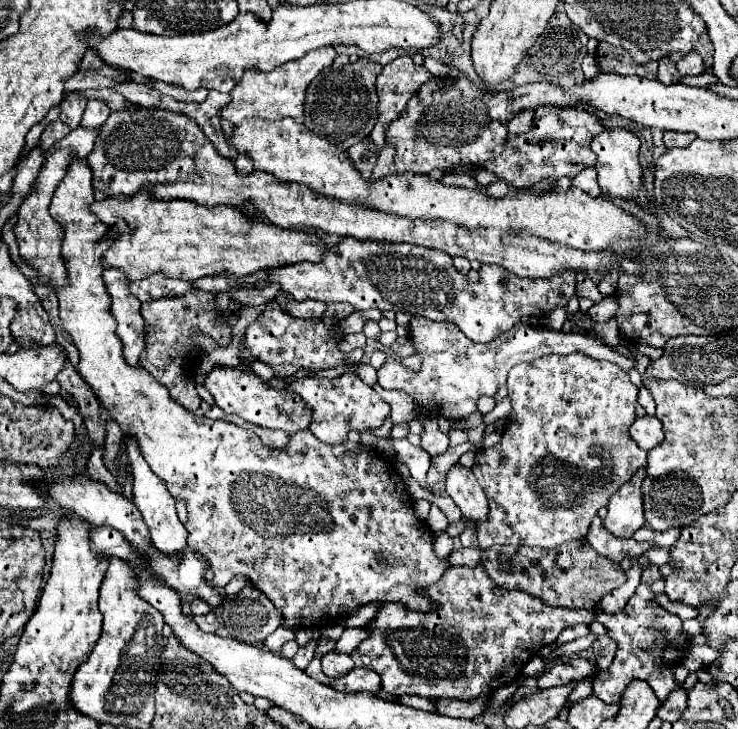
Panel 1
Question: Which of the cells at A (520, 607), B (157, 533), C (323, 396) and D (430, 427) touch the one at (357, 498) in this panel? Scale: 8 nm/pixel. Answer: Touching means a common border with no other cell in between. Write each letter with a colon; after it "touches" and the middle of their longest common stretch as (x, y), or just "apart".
A: touches (421, 594)
B: touches (150, 466)
C: touches (324, 442)
D: apart

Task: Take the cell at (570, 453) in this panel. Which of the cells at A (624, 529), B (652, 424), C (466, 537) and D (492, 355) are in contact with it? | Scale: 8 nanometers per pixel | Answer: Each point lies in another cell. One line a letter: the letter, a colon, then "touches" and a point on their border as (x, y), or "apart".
A: touches (624, 483)
B: touches (634, 439)
C: touches (476, 534)
D: touches (567, 354)

